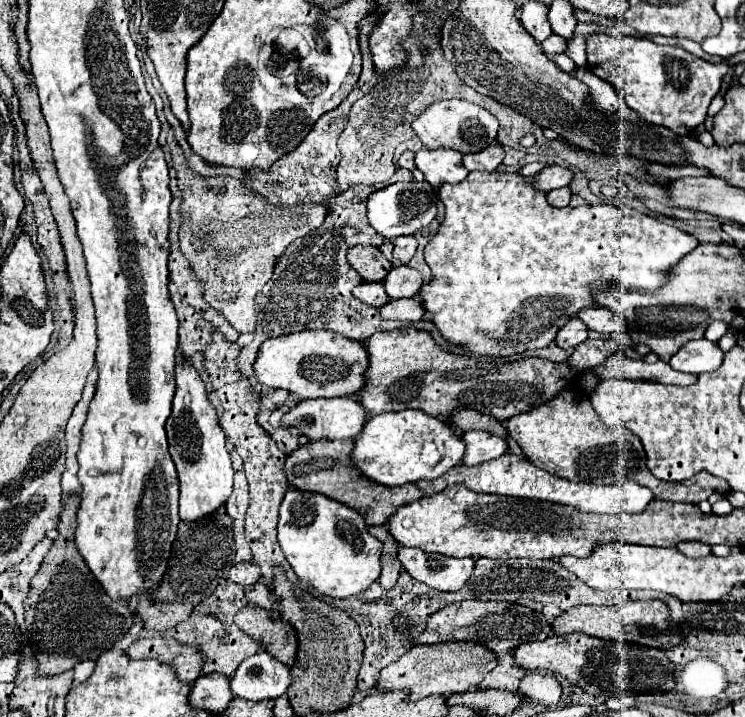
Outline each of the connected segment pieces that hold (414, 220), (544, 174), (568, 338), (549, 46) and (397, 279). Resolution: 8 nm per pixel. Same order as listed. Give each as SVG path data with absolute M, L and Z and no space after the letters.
M411 181L411 183L393 183L379 191L373 191L367 199L367 215L369 223L375 231L379 231L385 239L395 239L399 235L413 235L421 227L429 225L437 215L437 189L427 181Z
M553 165L535 175L535 185L541 191L553 191L559 187L567 187L573 181L573 171L561 165Z
M577 317L569 319L569 323L565 323L565 327L559 329L557 337L555 337L555 343L563 349L569 349L569 347L577 347L579 343L583 343L587 339L587 325L581 323Z
M553 33L549 39L545 39L545 41L543 41L543 51L545 51L547 55L565 53L565 49L567 49L567 41L565 41L563 37L557 37L555 33Z
M407 265L393 267L391 273L383 281L387 293L391 299L403 299L403 297L415 297L423 285L423 277L417 269L411 269Z

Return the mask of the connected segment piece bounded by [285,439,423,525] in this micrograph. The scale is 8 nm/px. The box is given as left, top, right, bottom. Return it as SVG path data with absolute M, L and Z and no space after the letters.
M321 439L321 441L311 441L305 447L299 447L293 455L287 457L285 463L289 485L313 493L323 493L331 499L337 499L357 509L367 521L367 525L385 525L401 505L413 503L423 497L413 483L407 483L403 487L385 487L385 485L377 485L375 481L369 481L367 477L361 477L361 473L357 473L357 467L349 457L349 451L353 451L353 439L345 439L345 441Z

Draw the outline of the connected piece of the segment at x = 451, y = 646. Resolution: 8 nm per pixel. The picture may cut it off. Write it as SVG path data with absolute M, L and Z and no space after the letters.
M447 641L437 645L415 645L403 657L399 657L393 665L381 671L381 681L375 689L395 691L409 689L411 701L419 701L429 695L453 695L475 689L489 671L497 665L497 657L485 649L485 645L477 645L473 641Z

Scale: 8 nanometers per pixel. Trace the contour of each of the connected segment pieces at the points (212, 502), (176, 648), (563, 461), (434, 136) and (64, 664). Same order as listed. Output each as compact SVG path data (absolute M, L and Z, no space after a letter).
M189 359L181 361L175 367L175 381L177 389L173 397L173 411L165 429L169 439L169 453L179 473L179 517L183 521L197 521L219 509L229 499L233 491L233 469L217 409L211 405L205 383L201 381L201 375L193 369Z
M159 635L139 639L127 649L127 653L133 659L157 659L163 663L171 663L177 677L189 683L201 675L201 665L205 663L205 657L201 657L199 649L193 649L191 645L181 645L179 641L169 641Z
M565 389L559 397L555 397L547 405L535 407L529 413L521 413L509 419L507 431L519 443L525 457L533 465L569 481L589 481L597 485L609 485L633 479L649 487L657 499L681 501L681 503L701 503L709 499L711 493L721 495L729 493L729 483L709 473L699 473L683 483L669 483L655 479L645 465L643 445L639 437L623 427L605 425L601 417L597 417L589 397L577 395L569 389Z
M449 99L431 103L413 123L415 135L423 141L427 149L455 149L459 153L477 153L495 143L497 137L497 119L485 109L469 101Z
M63 497L63 511L57 527L59 539L53 543L39 573L33 577L31 593L25 601L27 623L31 633L35 633L39 647L37 659L41 675L63 673L85 659L95 661L135 623L135 611L129 609L129 601L113 601L105 589L101 589L101 583L97 583L83 557L77 553L77 503L79 497Z

